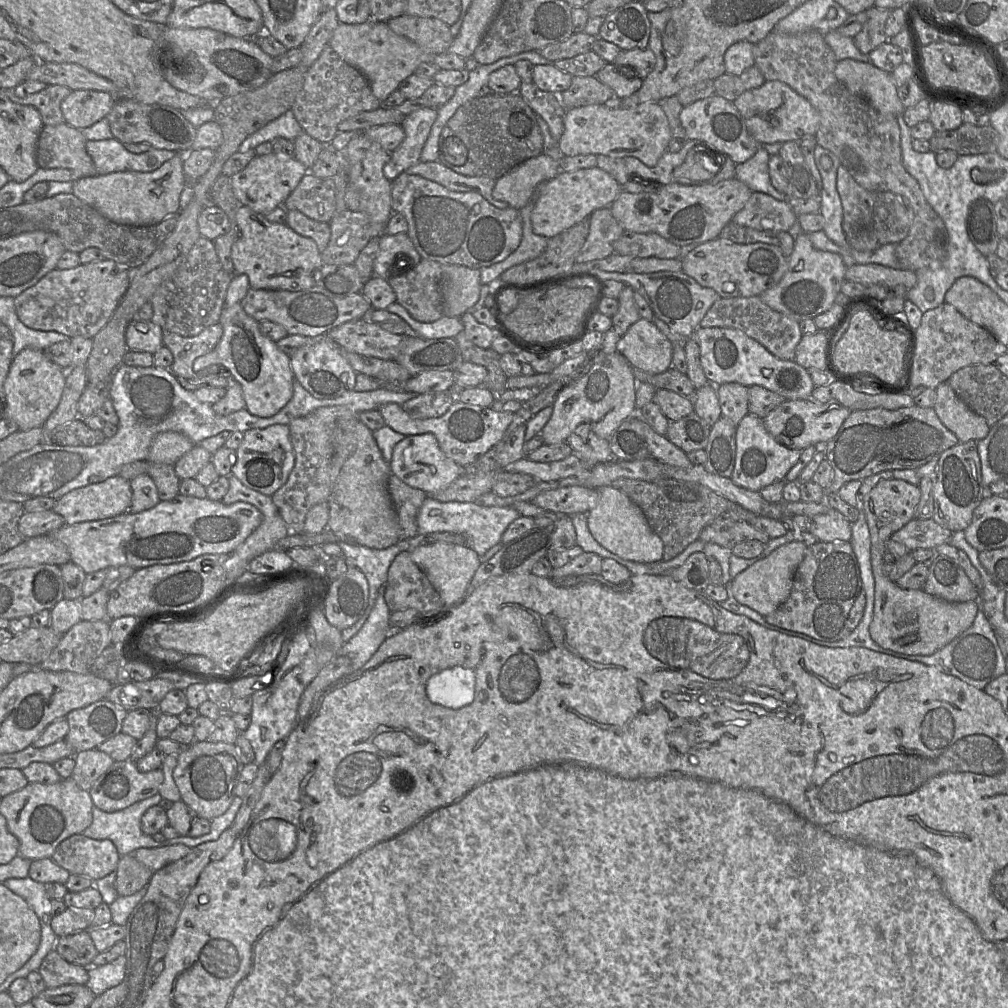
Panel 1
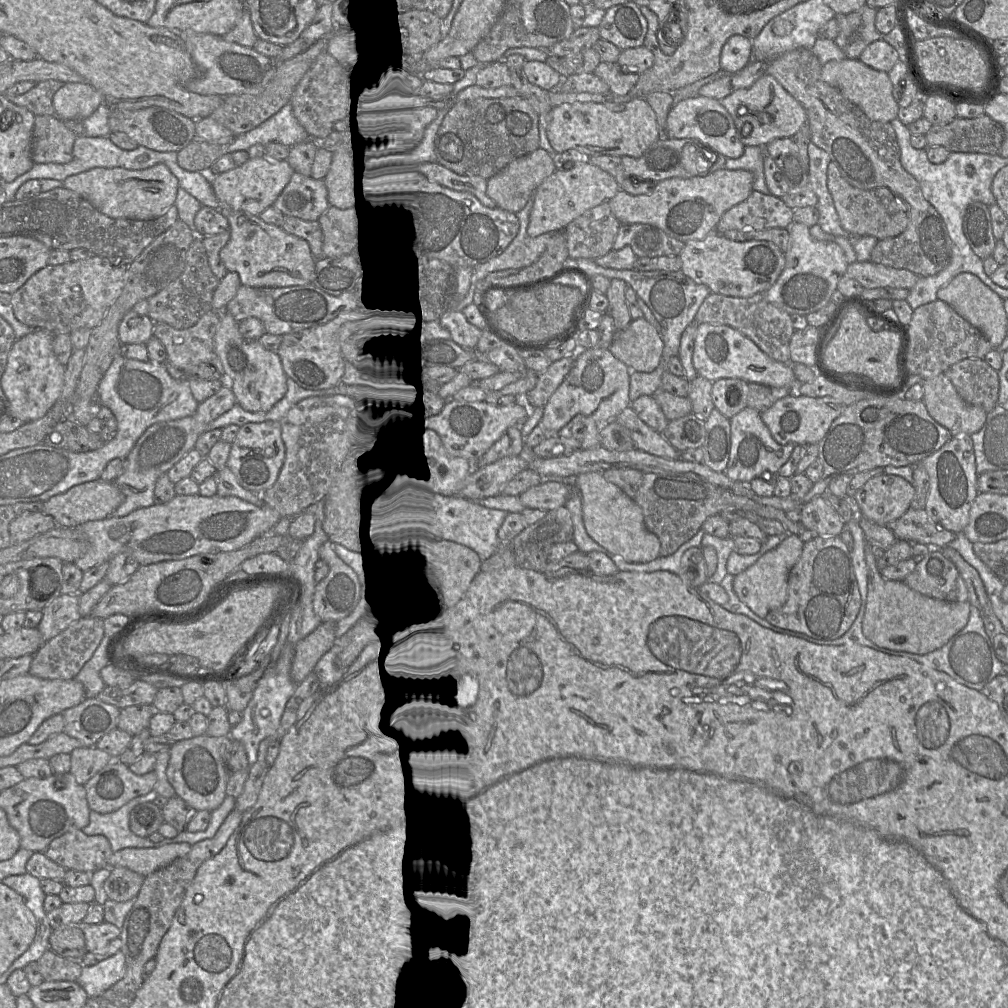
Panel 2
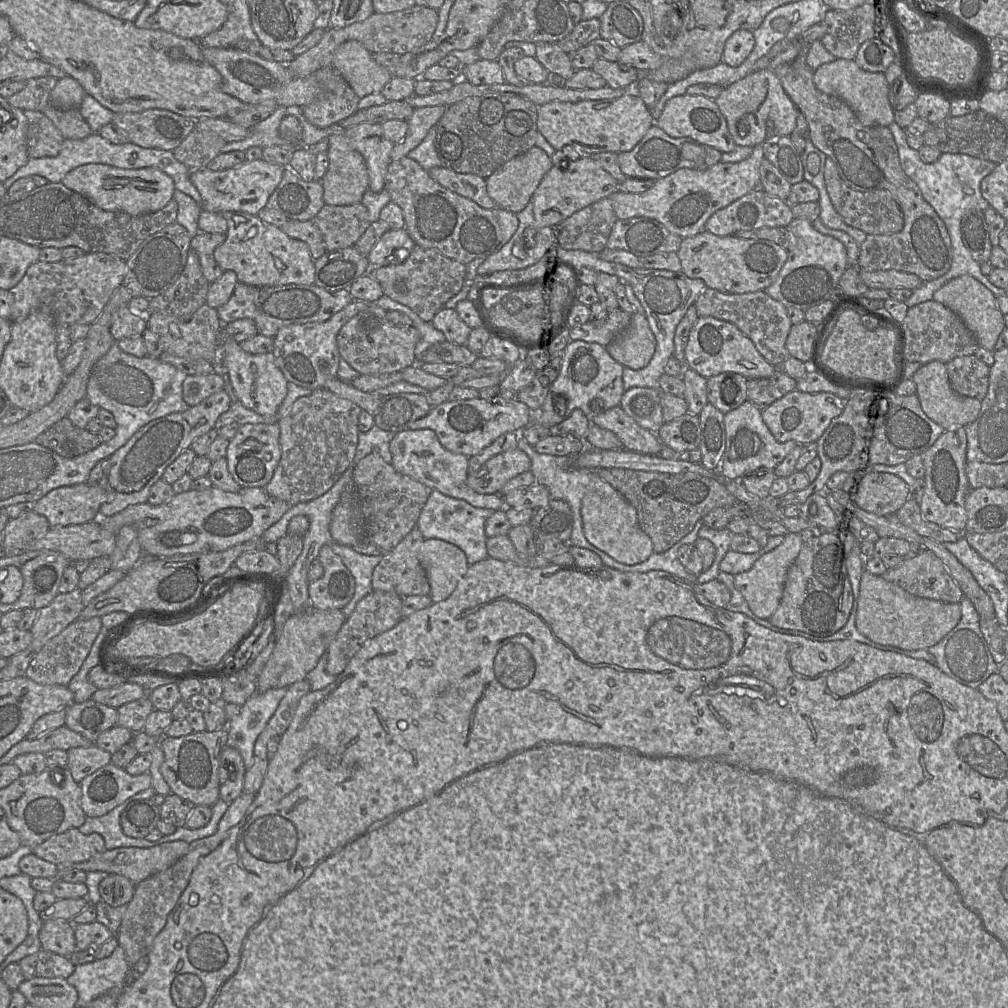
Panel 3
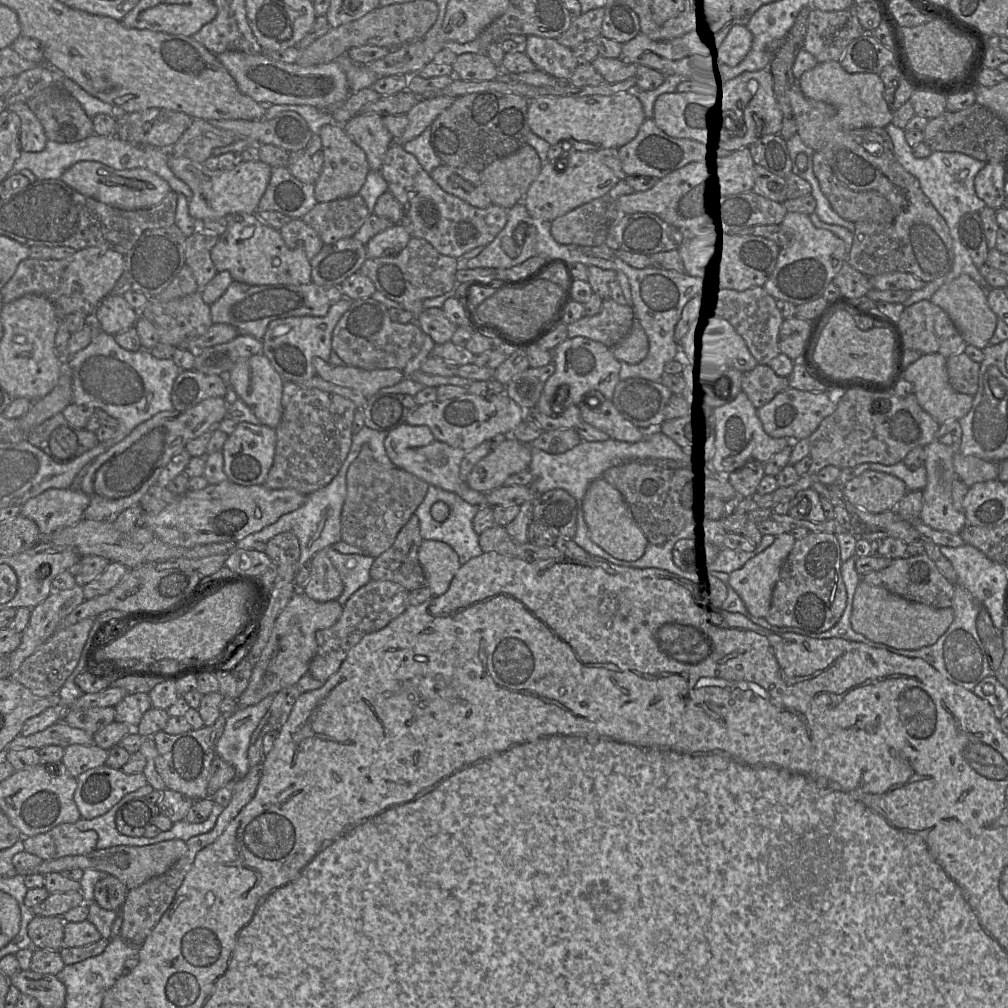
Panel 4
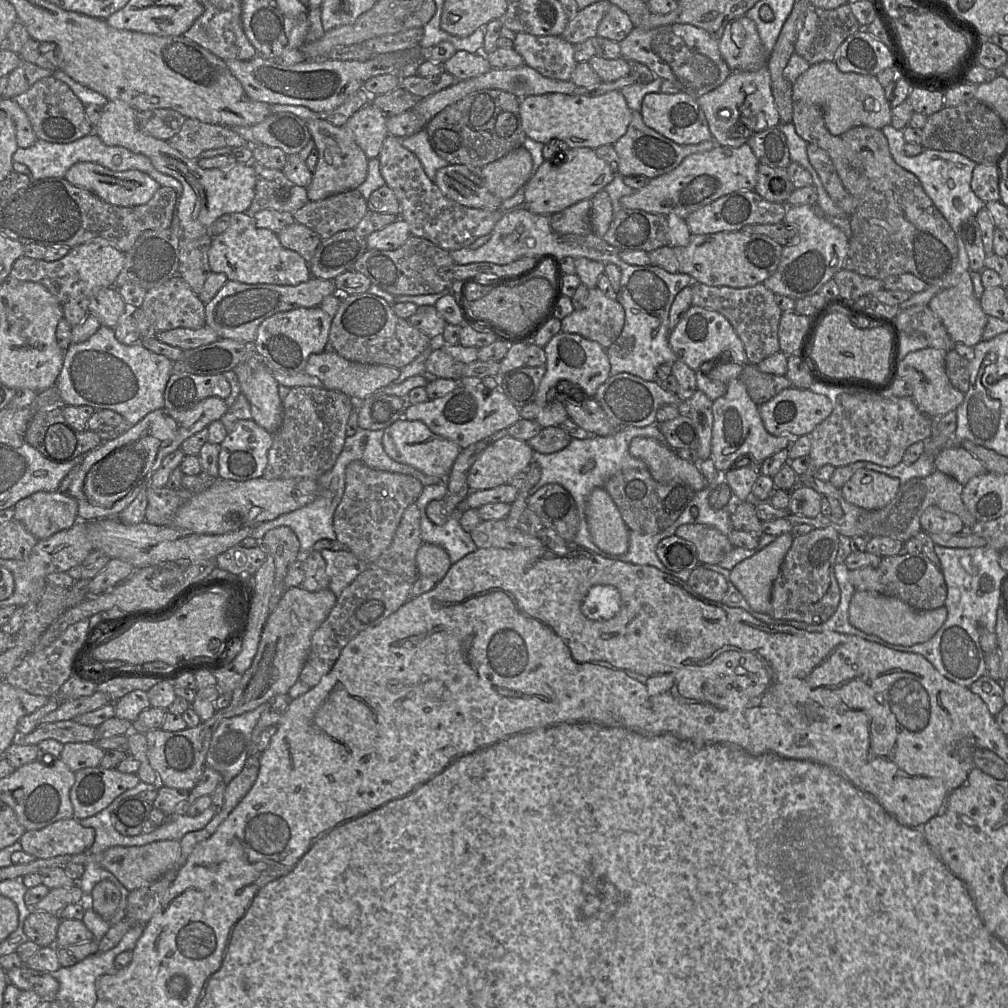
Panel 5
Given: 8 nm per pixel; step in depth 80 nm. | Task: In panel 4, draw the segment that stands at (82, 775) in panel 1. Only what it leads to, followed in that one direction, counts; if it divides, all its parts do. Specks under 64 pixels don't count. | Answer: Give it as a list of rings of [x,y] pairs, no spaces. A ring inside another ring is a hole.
[[[73,744],[64,748],[62,763],[70,774],[77,778],[81,773],[104,765],[108,757],[108,751],[96,744]]]

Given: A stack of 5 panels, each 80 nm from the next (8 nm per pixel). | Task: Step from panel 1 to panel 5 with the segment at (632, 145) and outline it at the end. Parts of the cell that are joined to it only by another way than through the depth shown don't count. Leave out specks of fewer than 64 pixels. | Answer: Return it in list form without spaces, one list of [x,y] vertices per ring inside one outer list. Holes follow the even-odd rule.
[[[612,90],[599,96],[546,93],[530,95],[520,99],[522,128],[527,137],[547,144],[559,139],[570,148],[596,148],[612,144],[627,131],[632,119],[632,110],[619,90]]]

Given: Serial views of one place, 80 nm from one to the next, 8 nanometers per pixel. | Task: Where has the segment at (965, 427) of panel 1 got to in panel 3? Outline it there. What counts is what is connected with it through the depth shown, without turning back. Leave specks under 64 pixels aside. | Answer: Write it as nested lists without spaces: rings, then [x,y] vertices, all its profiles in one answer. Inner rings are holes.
[[[932,361],[921,365],[911,380],[916,384],[916,395],[924,413],[945,430],[965,427],[977,419],[981,409],[981,401],[962,396],[952,389],[945,363]]]

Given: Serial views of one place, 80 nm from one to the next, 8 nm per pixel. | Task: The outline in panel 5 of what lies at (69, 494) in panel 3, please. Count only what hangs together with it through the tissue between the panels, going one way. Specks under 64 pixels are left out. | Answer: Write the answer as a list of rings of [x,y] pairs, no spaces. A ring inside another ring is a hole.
[[[37,492],[18,501],[14,506],[14,519],[21,522],[37,540],[49,538],[57,532],[69,529],[78,520],[78,502],[67,493]]]

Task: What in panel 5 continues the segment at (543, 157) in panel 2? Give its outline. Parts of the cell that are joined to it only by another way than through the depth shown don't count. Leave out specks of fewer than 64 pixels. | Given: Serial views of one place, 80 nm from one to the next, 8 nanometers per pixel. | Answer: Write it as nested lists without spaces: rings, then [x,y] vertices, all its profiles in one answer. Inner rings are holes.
[[[520,146],[481,169],[486,188],[502,201],[524,187],[533,174],[530,152]]]

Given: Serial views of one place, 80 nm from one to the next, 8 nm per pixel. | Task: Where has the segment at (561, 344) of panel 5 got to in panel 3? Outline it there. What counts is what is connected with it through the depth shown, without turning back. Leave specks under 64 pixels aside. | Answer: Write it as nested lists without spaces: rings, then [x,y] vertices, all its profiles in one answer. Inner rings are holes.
[[[571,341],[562,352],[561,370],[557,379],[549,387],[547,397],[538,413],[533,413],[533,422],[545,427],[551,427],[564,421],[575,409],[580,409],[589,418],[598,414],[591,409],[590,403],[595,400],[601,405],[601,410],[607,410],[620,405],[625,392],[623,385],[623,366],[612,358],[606,347],[597,343]]]

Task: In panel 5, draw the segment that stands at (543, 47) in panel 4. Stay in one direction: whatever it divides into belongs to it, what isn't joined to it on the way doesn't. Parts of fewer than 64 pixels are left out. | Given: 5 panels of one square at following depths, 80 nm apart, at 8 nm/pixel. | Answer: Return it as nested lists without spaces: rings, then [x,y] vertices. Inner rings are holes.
[[[516,33],[513,49],[521,55],[524,64],[551,79],[570,80],[577,64],[574,44],[561,36]]]

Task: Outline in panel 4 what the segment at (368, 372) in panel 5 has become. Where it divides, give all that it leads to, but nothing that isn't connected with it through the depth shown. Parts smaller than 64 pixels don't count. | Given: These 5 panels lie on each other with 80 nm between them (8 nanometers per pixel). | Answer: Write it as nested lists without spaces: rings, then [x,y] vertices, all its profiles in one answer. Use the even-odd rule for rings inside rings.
[[[320,357],[313,359],[316,375],[323,379],[359,391],[365,397],[371,397],[380,389],[401,382],[405,376],[399,369],[366,370],[349,365],[336,366]]]

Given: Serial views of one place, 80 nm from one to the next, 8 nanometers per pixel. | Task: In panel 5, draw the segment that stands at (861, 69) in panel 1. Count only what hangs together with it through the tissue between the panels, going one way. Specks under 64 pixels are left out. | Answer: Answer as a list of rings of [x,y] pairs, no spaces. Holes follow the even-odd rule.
[[[834,61],[811,65],[792,86],[793,102],[804,102],[821,108],[827,129],[840,135],[857,126],[882,129],[891,124],[891,107],[885,98],[885,89],[874,75],[841,72]]]

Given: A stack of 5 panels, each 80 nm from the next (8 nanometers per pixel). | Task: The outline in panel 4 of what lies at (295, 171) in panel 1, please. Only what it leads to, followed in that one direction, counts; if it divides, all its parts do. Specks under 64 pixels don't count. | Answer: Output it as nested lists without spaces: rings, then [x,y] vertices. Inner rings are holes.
[[[170,149],[168,166],[177,178],[190,187],[193,195],[188,202],[189,214],[198,222],[219,219],[231,213],[255,214],[272,170],[260,160],[243,161],[233,168],[210,170],[202,163],[170,154]]]

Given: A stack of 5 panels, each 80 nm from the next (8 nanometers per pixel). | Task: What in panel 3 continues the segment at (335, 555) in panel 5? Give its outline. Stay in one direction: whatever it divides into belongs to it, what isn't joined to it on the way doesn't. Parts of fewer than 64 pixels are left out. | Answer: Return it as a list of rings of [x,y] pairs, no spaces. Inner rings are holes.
[[[337,543],[331,544],[333,552],[338,555],[355,579],[355,592],[350,602],[342,608],[345,617],[349,617],[357,603],[371,593],[372,573],[376,565],[382,560],[381,555],[370,556],[354,551],[351,547]]]

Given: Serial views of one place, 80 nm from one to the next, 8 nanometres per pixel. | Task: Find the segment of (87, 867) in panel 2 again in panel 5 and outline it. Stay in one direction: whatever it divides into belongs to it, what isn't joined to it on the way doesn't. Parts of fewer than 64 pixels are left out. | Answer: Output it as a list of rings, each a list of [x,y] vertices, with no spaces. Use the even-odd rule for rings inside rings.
[[[76,818],[60,819],[44,828],[26,830],[19,839],[22,851],[39,859],[88,851],[94,843],[95,830],[83,827]]]

